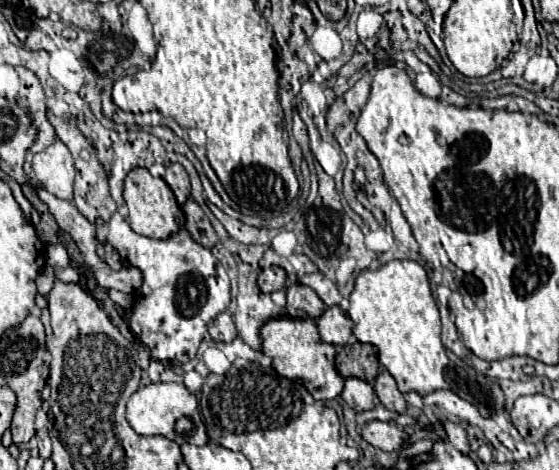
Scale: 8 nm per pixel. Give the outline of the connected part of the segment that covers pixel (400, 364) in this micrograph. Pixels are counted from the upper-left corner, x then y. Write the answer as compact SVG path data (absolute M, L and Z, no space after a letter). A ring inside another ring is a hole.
M405 259L391 261L375 271L361 271L349 301L351 307L347 313L355 323L353 335L361 343L371 343L379 349L379 363L393 375L403 395L415 391L425 397L433 391L447 389L473 403L483 417L491 417L491 413L497 411L491 393L491 387L497 387L495 381L483 373L469 377L465 369L459 369L449 361L441 343L439 311L429 289L427 273L419 263Z

